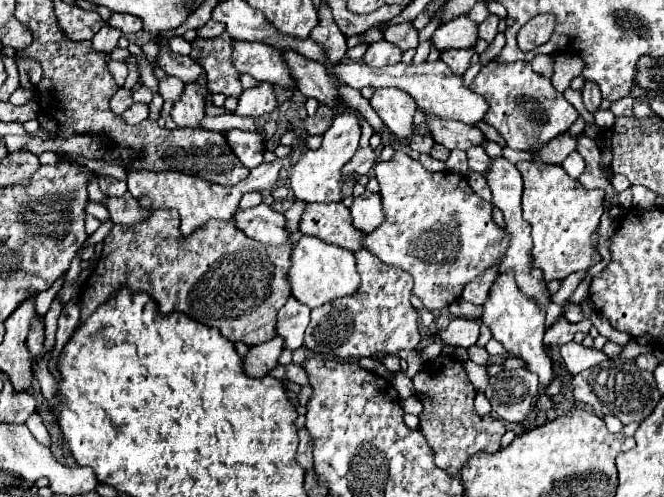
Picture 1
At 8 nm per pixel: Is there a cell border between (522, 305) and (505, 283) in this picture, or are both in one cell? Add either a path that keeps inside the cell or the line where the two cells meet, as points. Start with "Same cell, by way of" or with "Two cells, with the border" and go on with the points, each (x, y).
Same cell, by way of (509, 297)

